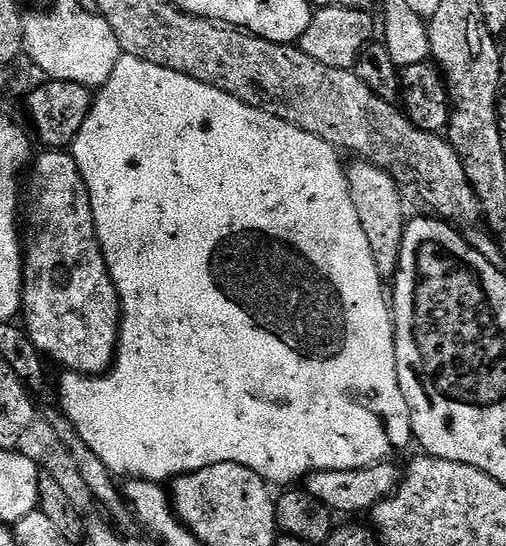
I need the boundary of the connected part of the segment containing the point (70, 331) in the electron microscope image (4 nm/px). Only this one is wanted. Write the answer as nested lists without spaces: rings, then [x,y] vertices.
[[[44,150],[41,153],[31,165],[32,181],[26,184],[26,207],[22,212],[22,324],[36,349],[51,363],[53,360],[54,363],[61,364],[64,370],[72,374],[99,376],[113,367],[116,344],[122,335],[120,295],[115,280],[110,278],[108,257],[102,254],[100,233],[98,225],[94,222],[92,193],[86,190],[86,182],[78,170],[75,155],[64,150]]]

